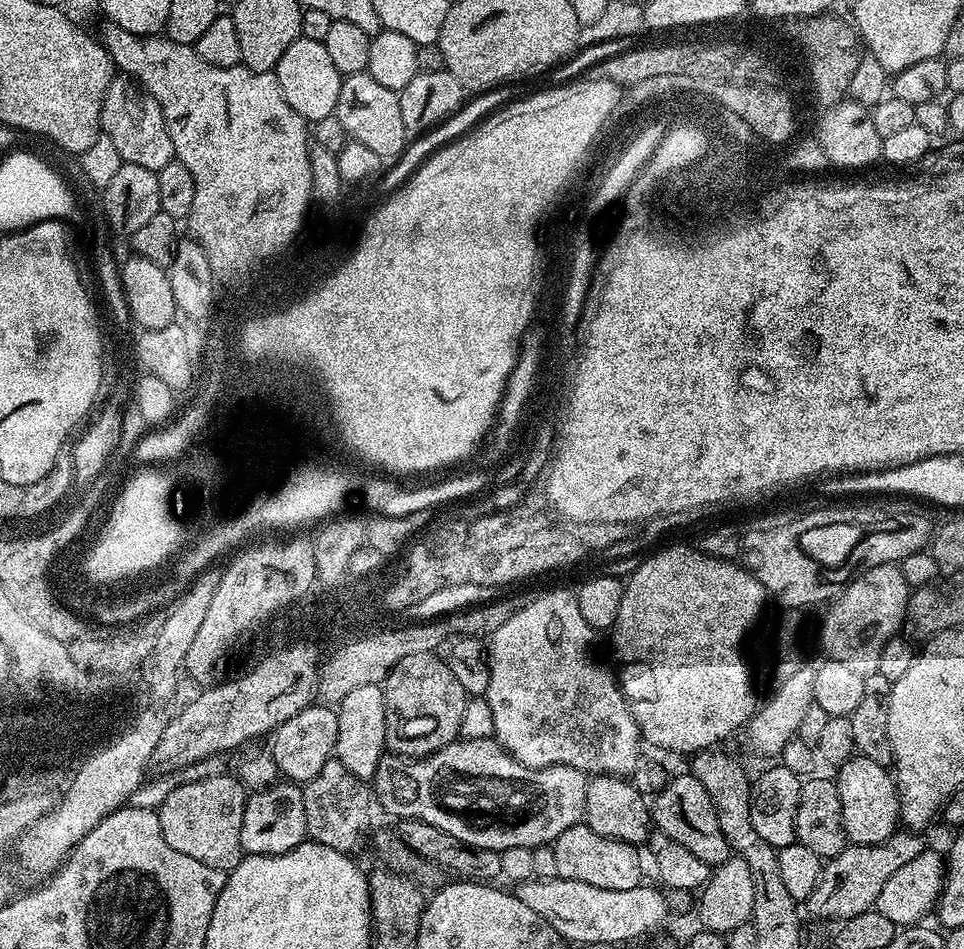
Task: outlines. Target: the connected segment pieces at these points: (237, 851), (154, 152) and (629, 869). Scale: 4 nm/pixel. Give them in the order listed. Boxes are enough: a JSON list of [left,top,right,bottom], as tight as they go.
[[158,774,246,874],[100,74,175,173],[551,822,644,890]]

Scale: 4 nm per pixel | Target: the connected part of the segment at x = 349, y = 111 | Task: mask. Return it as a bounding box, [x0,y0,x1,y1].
[334,72,410,158]

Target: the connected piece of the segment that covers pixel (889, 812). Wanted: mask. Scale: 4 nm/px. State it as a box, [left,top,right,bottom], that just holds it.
[834,754,900,846]

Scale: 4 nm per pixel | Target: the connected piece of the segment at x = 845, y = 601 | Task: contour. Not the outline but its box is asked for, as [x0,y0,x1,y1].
[820,564,910,677]

